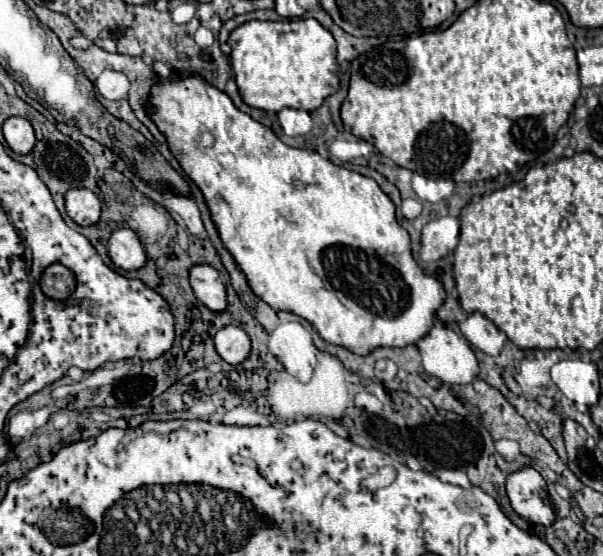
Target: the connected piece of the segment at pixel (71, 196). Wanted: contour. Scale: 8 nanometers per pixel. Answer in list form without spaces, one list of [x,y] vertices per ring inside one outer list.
[[[85,188],[69,190],[65,196],[65,208],[79,226],[93,226],[101,216],[101,200]]]

